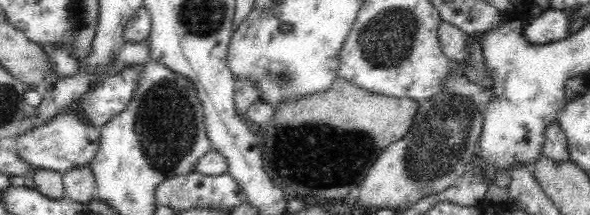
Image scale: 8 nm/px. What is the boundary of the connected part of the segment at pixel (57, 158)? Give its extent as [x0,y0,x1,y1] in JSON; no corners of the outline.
[16,112,100,174]

